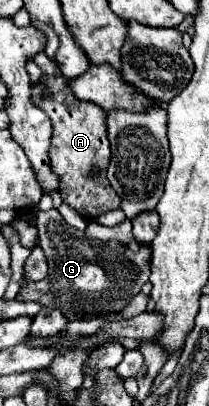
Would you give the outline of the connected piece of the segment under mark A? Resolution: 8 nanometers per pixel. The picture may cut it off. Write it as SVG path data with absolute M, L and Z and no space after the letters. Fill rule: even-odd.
M41 76L41 80L31 86L31 100L51 118L53 124L49 156L55 174L63 178L63 190L61 190L63 202L73 210L77 210L87 220L93 220L103 212L119 208L121 198L111 188L105 176L111 150L109 150L107 124L105 124L107 114L103 112L103 108L77 100L63 76ZM93 164L95 164L95 178L91 178Z

